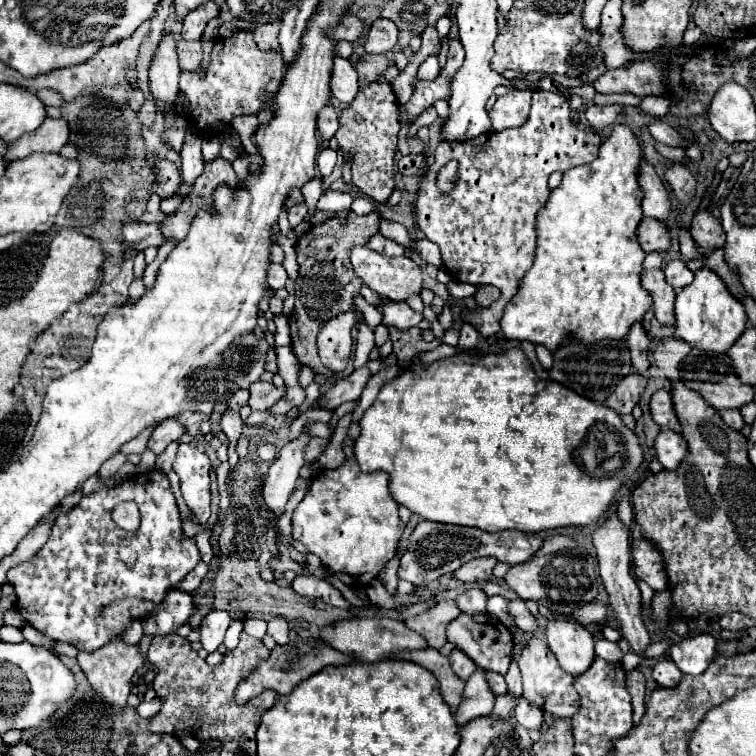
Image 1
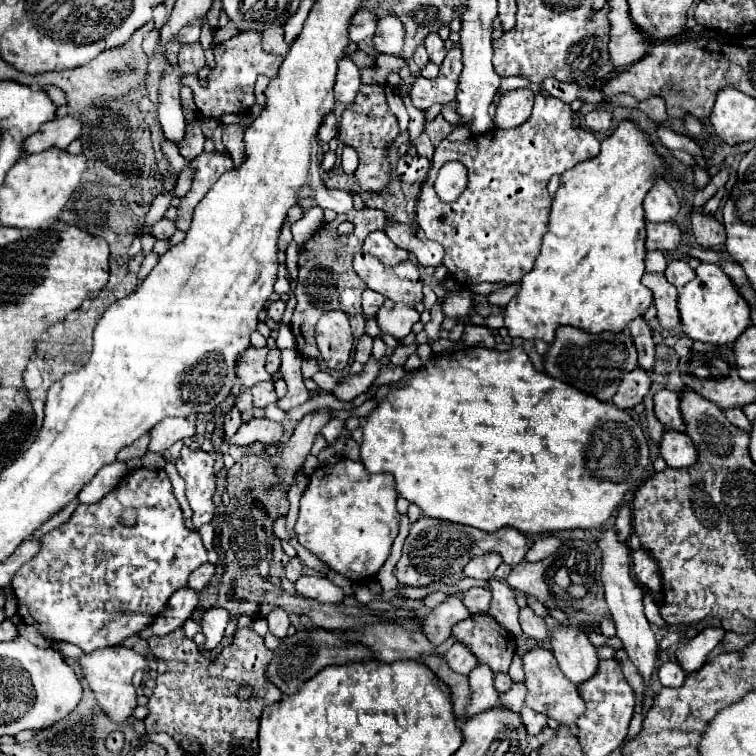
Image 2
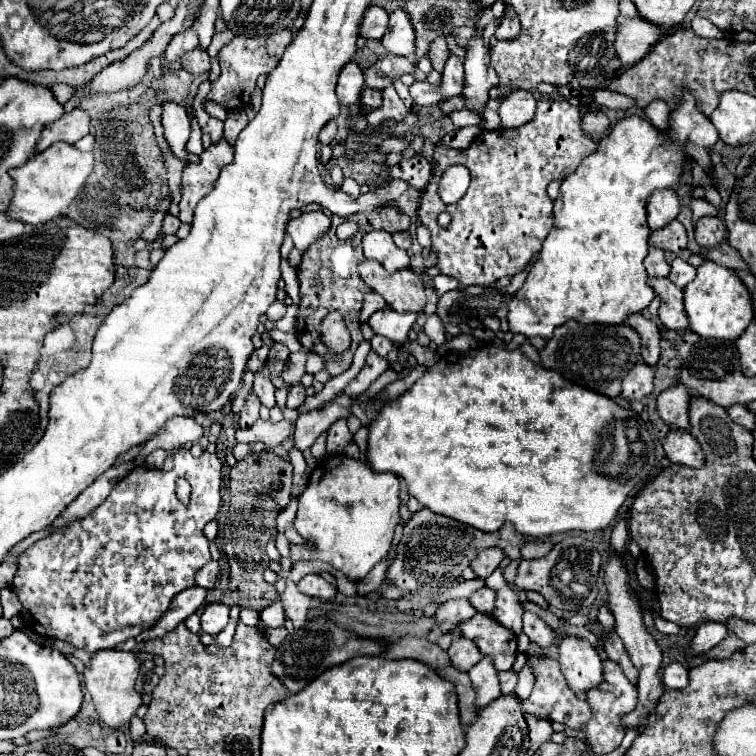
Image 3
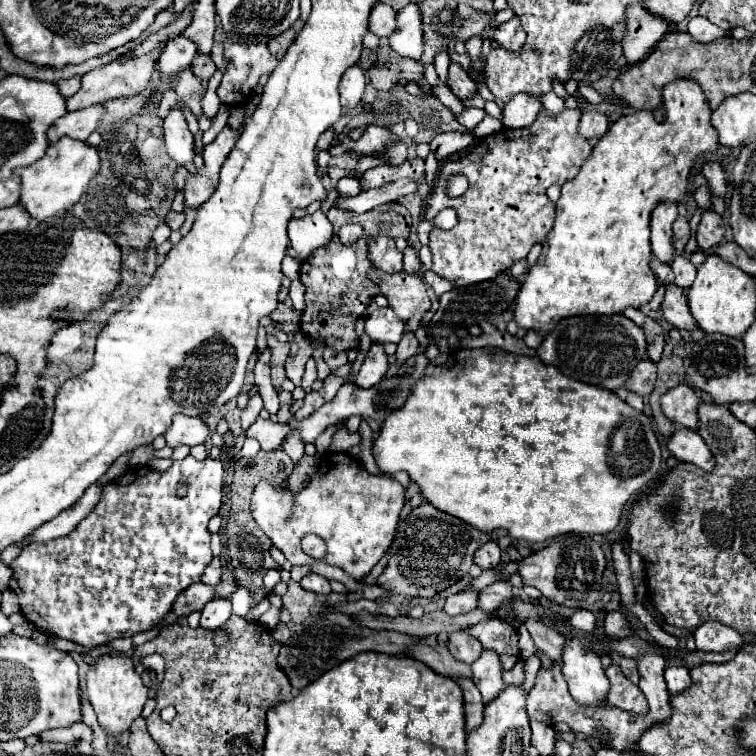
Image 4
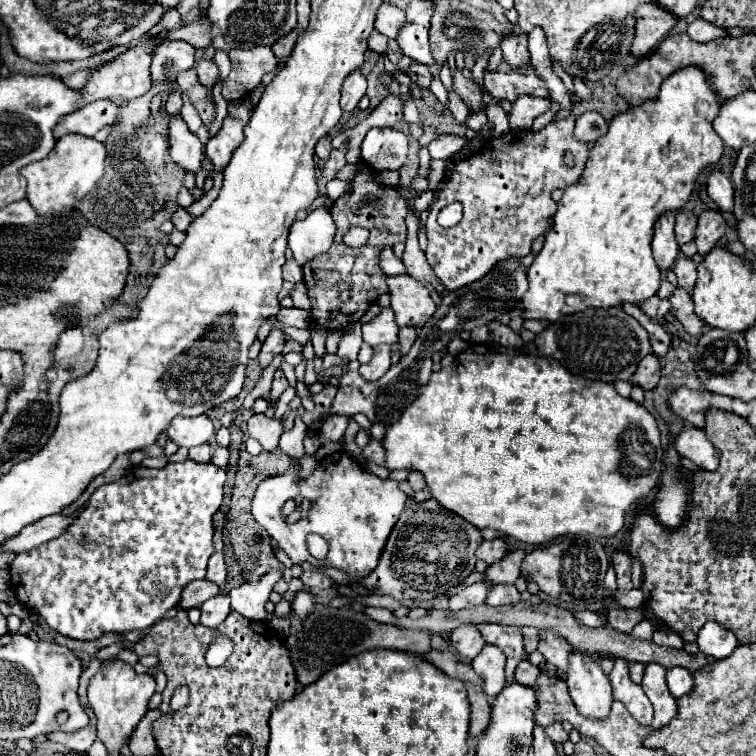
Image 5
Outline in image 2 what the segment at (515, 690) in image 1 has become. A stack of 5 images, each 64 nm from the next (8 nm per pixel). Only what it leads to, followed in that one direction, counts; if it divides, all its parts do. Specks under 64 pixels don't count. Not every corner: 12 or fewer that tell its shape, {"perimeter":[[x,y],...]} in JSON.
{"perimeter":[[516,654],[508,676],[512,682],[524,680],[522,658]]}

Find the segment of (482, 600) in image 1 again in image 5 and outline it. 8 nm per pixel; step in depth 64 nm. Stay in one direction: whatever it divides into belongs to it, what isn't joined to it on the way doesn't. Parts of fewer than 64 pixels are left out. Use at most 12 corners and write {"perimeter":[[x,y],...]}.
{"perimeter":[[496,584],[488,592],[488,606],[520,600],[514,584]]}

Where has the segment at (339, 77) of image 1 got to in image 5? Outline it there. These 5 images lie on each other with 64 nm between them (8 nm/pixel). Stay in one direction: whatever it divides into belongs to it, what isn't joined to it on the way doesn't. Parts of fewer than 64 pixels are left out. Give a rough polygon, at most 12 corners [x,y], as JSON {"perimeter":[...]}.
{"perimeter":[[362,72],[348,74],[342,84],[342,110],[354,112],[364,94]]}

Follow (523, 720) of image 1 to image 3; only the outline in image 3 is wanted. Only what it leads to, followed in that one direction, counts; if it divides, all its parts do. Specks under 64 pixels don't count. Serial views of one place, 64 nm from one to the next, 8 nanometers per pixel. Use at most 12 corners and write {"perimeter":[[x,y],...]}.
{"perimeter":[[524,712],[530,730],[530,742],[540,746],[550,742],[552,726],[540,716]]}

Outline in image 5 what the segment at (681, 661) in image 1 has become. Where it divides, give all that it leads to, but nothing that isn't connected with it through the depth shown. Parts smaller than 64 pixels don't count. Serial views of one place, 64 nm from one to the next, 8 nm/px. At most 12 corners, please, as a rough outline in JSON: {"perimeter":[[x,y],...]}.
{"perimeter":[[706,622],[696,636],[698,648],[726,658],[740,644],[728,628]]}

